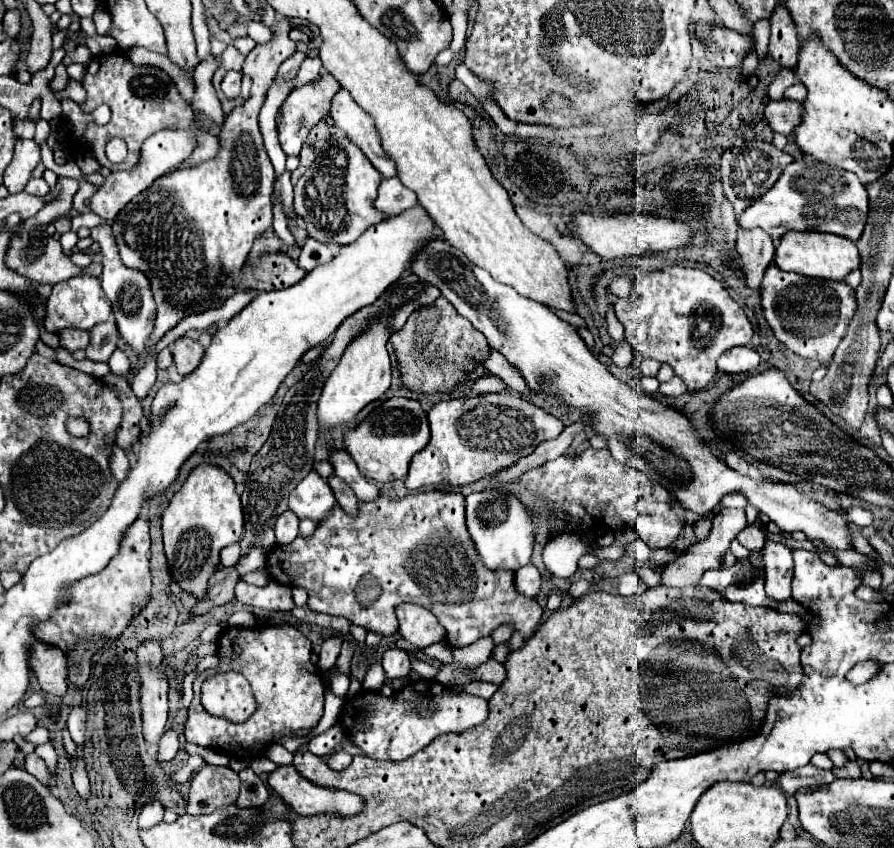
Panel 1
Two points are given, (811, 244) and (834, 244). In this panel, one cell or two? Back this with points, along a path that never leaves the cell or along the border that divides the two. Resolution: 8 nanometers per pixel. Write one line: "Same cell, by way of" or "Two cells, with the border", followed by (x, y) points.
Same cell, by way of (824, 253)

